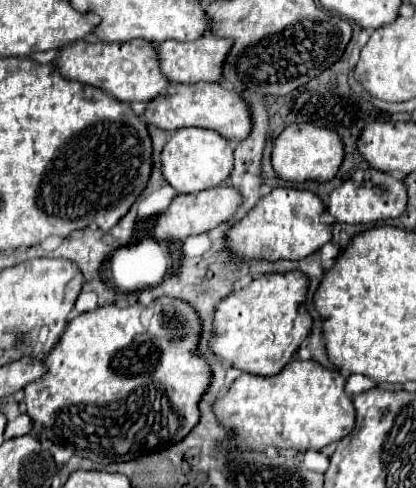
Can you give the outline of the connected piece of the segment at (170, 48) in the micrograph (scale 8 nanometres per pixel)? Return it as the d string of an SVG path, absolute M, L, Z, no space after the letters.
M206 34L192 42L178 42L178 40L166 40L156 46L158 62L162 68L162 74L170 82L218 82L220 70L222 70L222 58L226 58L226 50L230 50L230 38L218 38L212 34Z

